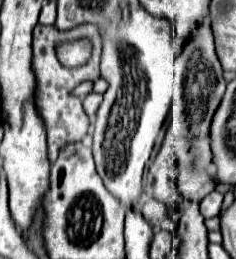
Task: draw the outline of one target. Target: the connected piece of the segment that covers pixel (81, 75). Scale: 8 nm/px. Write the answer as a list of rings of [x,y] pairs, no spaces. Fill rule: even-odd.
[[[82,23],[74,29],[68,31],[60,31],[58,27],[44,26],[37,24],[33,31],[32,47],[34,47],[34,69],[36,69],[36,77],[38,77],[38,109],[40,115],[46,121],[46,131],[48,131],[48,157],[54,163],[58,159],[58,153],[62,151],[62,145],[66,145],[66,141],[82,141],[88,135],[88,115],[82,107],[82,99],[74,97],[72,91],[88,81],[88,79],[98,79],[100,77],[100,53],[102,53],[102,39],[100,39],[100,31],[98,25],[92,23]],[[76,33],[80,33],[80,37],[94,37],[94,55],[90,57],[90,61],[84,67],[78,69],[66,69],[58,63],[56,59],[56,43],[70,39],[70,37],[78,37]]]

